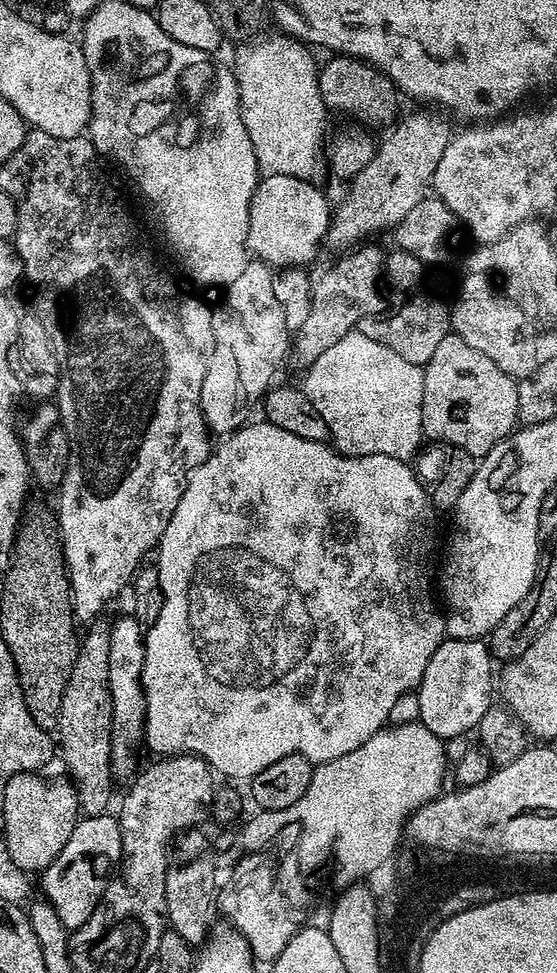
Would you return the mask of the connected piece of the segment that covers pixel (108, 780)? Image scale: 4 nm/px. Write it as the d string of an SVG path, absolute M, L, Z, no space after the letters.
M107 623L91 625L92 632L83 633L78 644L74 670L70 670L70 682L62 694L60 722L58 725L58 752L64 755L67 775L76 786L80 807L84 816L102 816L112 804L112 699L110 698L110 632Z

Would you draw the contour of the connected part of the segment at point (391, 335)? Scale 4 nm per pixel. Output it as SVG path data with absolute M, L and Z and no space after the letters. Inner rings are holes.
M401 250L389 257L388 272L392 276L400 276L396 280L396 305L389 307L374 316L362 318L358 326L359 332L366 338L374 338L374 342L382 342L394 354L406 358L406 362L426 365L434 354L434 349L442 342L442 338L450 335L452 327L452 305L449 297L444 297L436 289L436 284L424 273L426 264L414 254Z

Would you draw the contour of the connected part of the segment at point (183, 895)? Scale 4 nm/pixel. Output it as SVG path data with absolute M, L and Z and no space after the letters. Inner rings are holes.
M200 830L185 831L178 839L174 853L184 864L171 863L166 874L166 920L170 922L171 931L196 948L203 945L210 928L210 908L214 906L218 890L214 862L210 854L210 842L200 833Z

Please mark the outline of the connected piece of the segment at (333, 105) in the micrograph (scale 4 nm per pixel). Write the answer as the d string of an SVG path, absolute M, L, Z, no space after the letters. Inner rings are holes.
M336 54L328 59L332 60L326 61L325 64L323 61L319 69L320 93L324 99L324 107L329 113L341 112L344 116L353 116L372 128L378 127L379 124L395 125L401 97L398 95L396 83L385 72L379 72L367 60L359 60L353 56Z

